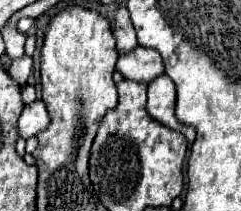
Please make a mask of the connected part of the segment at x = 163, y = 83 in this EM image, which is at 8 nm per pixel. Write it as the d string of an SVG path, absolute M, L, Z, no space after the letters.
M167 75L157 77L153 83L149 83L149 97L147 97L147 113L157 123L163 123L165 127L171 127L173 131L179 131L189 143L195 139L195 129L181 125L175 119L175 85Z

